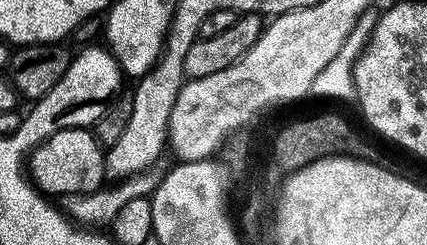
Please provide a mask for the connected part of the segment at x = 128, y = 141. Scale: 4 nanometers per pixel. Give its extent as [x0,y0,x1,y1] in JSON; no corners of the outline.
[104,82,181,182]

